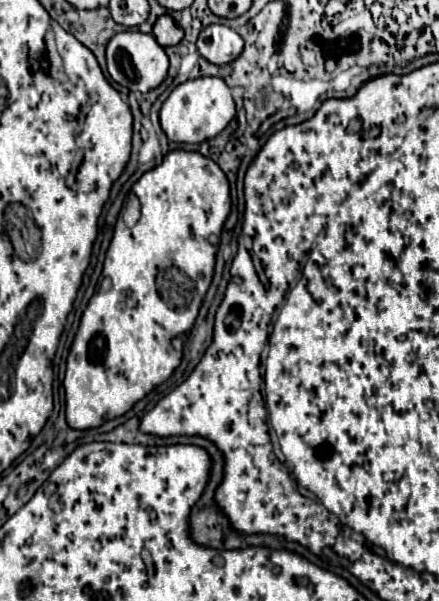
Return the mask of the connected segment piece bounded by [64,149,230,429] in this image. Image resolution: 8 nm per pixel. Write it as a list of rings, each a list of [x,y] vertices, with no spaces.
[[[176,149],[176,151],[170,151],[164,155],[162,163],[156,165],[154,169],[146,171],[134,191],[138,193],[138,199],[140,199],[140,207],[142,207],[142,219],[138,221],[136,229],[128,229],[124,225],[122,219],[116,221],[116,227],[114,227],[114,235],[112,235],[112,241],[110,241],[110,247],[106,251],[106,259],[104,259],[104,267],[102,267],[102,275],[98,277],[98,283],[96,283],[96,291],[92,295],[92,299],[88,301],[84,313],[82,313],[82,319],[80,319],[80,327],[76,331],[76,337],[72,341],[72,347],[70,347],[70,353],[68,353],[68,365],[66,365],[66,377],[64,377],[64,389],[66,389],[66,421],[72,429],[90,429],[90,427],[100,427],[104,421],[108,419],[114,419],[114,417],[120,417],[124,415],[136,401],[140,401],[146,393],[150,393],[156,385],[160,385],[162,381],[166,381],[172,371],[180,365],[180,359],[182,359],[182,347],[184,347],[184,341],[186,341],[186,335],[190,333],[192,329],[192,323],[198,315],[198,309],[202,305],[202,297],[206,295],[206,289],[212,281],[212,273],[214,273],[214,257],[216,257],[216,247],[208,241],[208,237],[212,233],[220,233],[222,231],[222,225],[230,213],[230,185],[228,185],[228,179],[226,175],[222,173],[222,169],[208,157],[204,157],[202,153],[198,151],[184,151],[184,149]]]

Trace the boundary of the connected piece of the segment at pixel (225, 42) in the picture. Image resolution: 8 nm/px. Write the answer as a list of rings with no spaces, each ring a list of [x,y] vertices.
[[[218,23],[218,25],[208,25],[206,29],[200,31],[196,47],[198,53],[210,63],[224,65],[234,61],[242,53],[244,41],[234,29]]]

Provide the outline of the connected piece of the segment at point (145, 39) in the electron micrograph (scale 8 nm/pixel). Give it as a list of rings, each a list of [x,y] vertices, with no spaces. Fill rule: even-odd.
[[[122,31],[114,35],[106,47],[106,61],[108,61],[110,77],[118,85],[134,93],[136,91],[148,93],[150,89],[156,89],[166,79],[166,73],[168,73],[168,57],[164,49],[156,43],[152,35],[146,35],[140,31]]]

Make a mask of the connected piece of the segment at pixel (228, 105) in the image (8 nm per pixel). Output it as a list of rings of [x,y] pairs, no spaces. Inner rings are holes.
[[[198,77],[178,85],[160,109],[160,125],[170,141],[200,143],[216,137],[234,117],[234,99],[230,87],[220,77]]]

